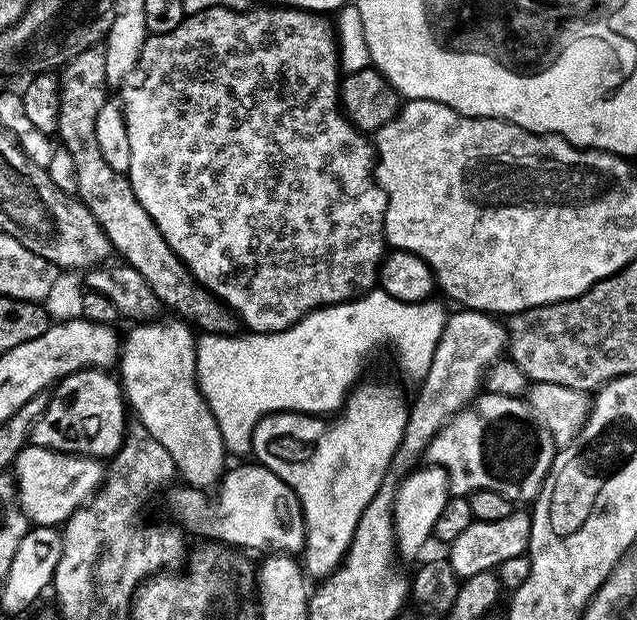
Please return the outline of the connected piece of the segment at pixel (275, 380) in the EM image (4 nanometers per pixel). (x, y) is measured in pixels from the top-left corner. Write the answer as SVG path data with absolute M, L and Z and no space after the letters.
M374 289L355 299L348 299L346 303L320 307L282 331L244 333L245 335L202 334L197 339L197 383L219 425L226 452L230 456L248 456L253 450L255 425L268 415L291 411L299 415L329 417L340 411L345 406L345 399L350 391L362 378L361 370L364 369L365 362L388 343L397 354L398 369L405 375L414 375L414 380L424 379L431 365L431 357L435 357L437 342L447 318L447 311L433 302L404 303L391 297L386 291Z

